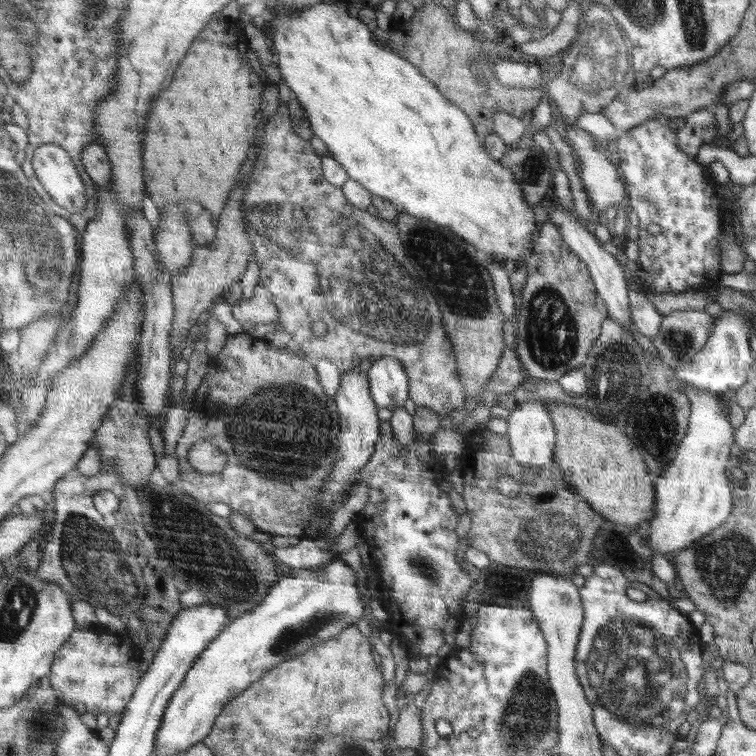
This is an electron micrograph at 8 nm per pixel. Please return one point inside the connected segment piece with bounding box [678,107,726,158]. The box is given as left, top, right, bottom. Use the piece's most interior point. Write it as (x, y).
(699, 130)

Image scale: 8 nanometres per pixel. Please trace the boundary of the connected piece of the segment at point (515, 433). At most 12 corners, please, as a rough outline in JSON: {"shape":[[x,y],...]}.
{"shape":[[541,400],[518,404],[506,435],[519,464],[548,462],[556,424]]}

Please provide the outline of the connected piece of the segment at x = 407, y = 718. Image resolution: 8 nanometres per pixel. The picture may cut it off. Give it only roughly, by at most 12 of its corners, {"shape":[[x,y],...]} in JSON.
{"shape":[[414,701],[395,725],[398,748],[419,749],[421,717]]}

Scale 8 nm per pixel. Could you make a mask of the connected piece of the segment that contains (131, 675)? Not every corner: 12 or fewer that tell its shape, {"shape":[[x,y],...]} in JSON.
{"shape":[[74,629],[46,676],[78,714],[122,716],[143,676],[118,636]]}

